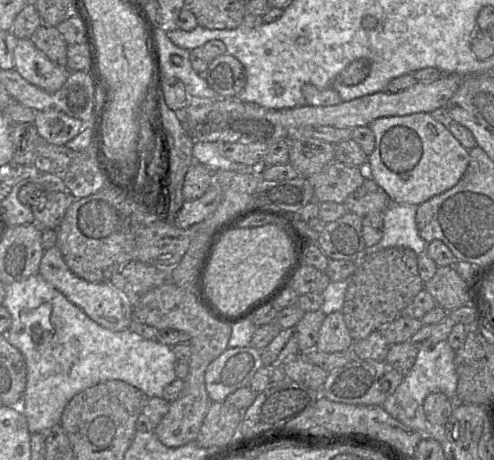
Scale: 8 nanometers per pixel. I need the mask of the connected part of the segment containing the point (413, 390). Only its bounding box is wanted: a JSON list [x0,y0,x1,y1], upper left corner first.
[381,340,459,443]

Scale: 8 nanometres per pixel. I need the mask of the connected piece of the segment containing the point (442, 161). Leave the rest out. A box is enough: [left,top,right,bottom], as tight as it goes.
[365,113,469,206]

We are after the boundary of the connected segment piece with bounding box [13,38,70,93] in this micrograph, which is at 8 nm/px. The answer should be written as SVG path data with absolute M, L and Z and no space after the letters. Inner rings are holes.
M18 39L14 52L14 69L30 84L48 93L58 91L66 82L70 70L53 63L28 39Z

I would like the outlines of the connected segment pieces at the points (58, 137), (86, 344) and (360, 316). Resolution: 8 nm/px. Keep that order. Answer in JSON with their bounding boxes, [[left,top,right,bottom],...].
[[34,109,83,146],[2,273,177,437],[342,247,424,341]]

